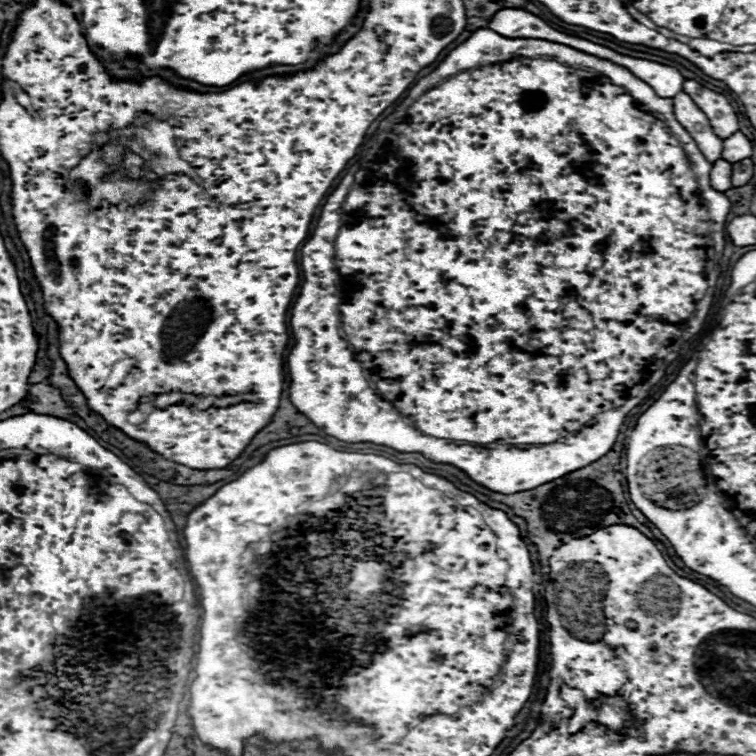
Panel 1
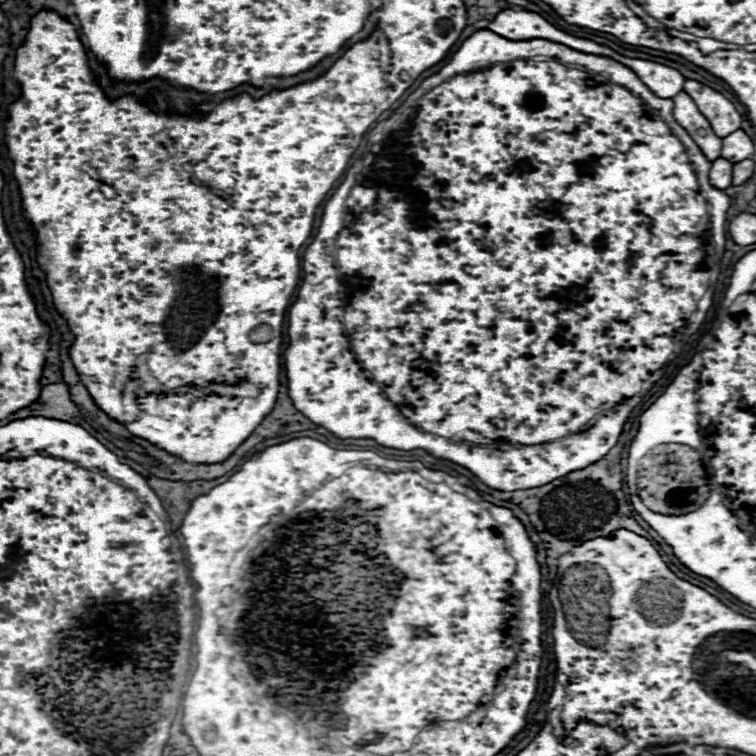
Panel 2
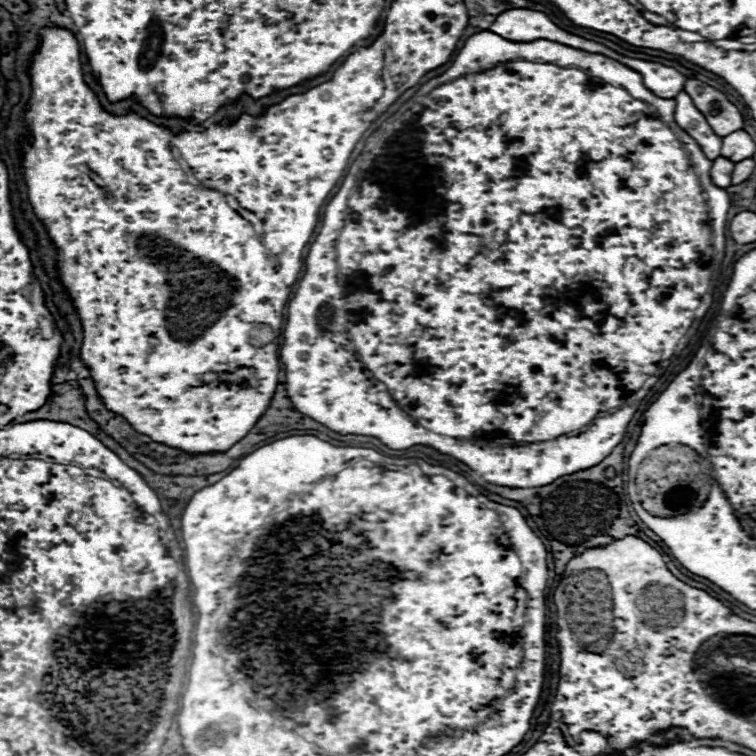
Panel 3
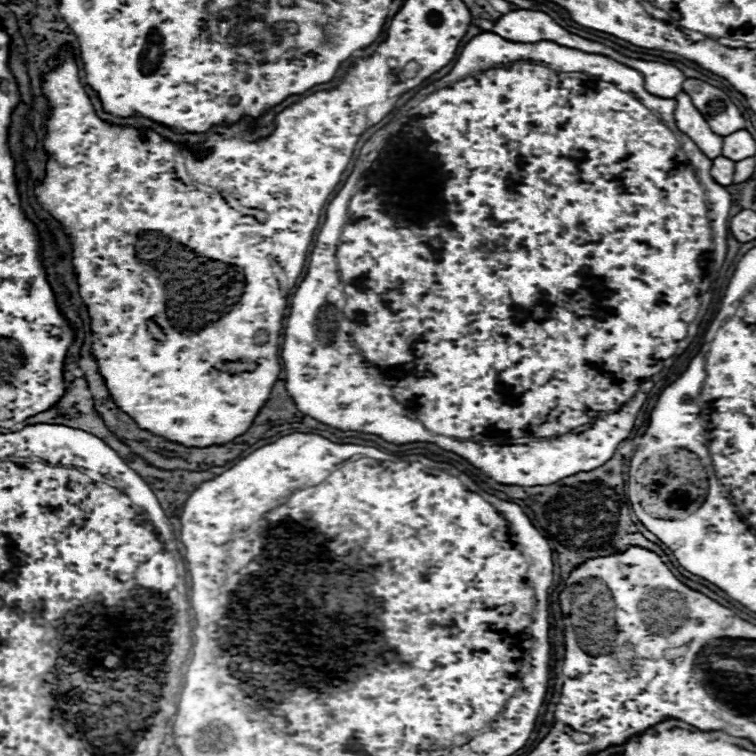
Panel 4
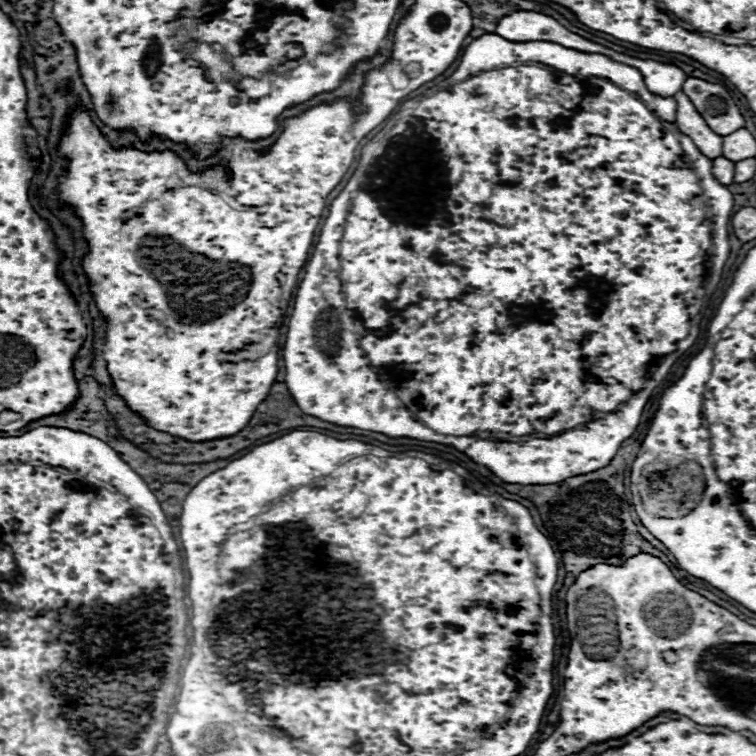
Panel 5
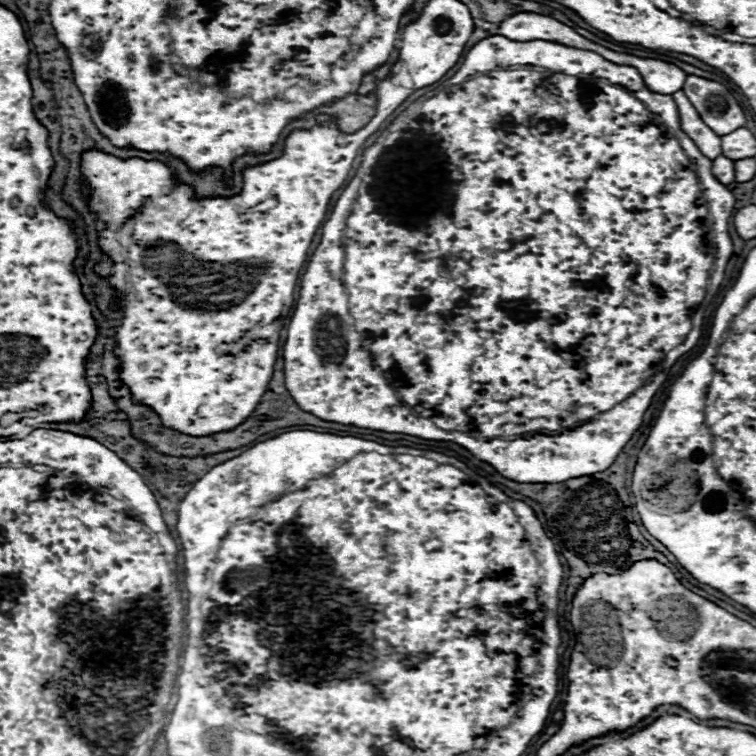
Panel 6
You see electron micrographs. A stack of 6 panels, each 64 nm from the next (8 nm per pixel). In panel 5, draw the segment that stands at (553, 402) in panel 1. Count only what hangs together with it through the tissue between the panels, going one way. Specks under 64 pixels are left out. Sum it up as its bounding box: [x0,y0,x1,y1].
[282,34,734,484]

